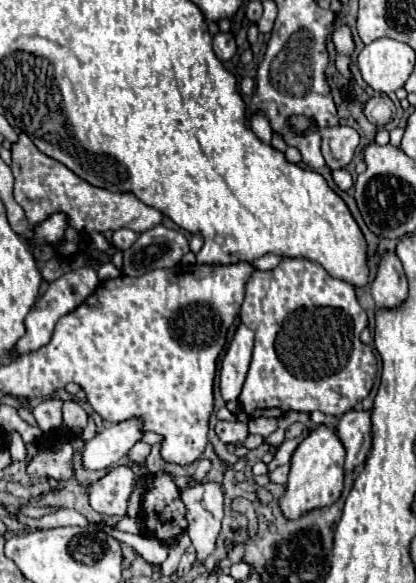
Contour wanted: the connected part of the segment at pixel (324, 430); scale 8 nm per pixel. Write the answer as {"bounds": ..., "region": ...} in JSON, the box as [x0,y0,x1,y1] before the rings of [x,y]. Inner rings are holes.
{"bounds":[280,426,344,520],"region":[[[316,426],[308,438],[296,448],[292,456],[292,468],[288,474],[286,492],[280,498],[280,510],[284,518],[296,520],[316,508],[332,506],[344,488],[344,446],[340,444],[334,430],[328,426]]]}

